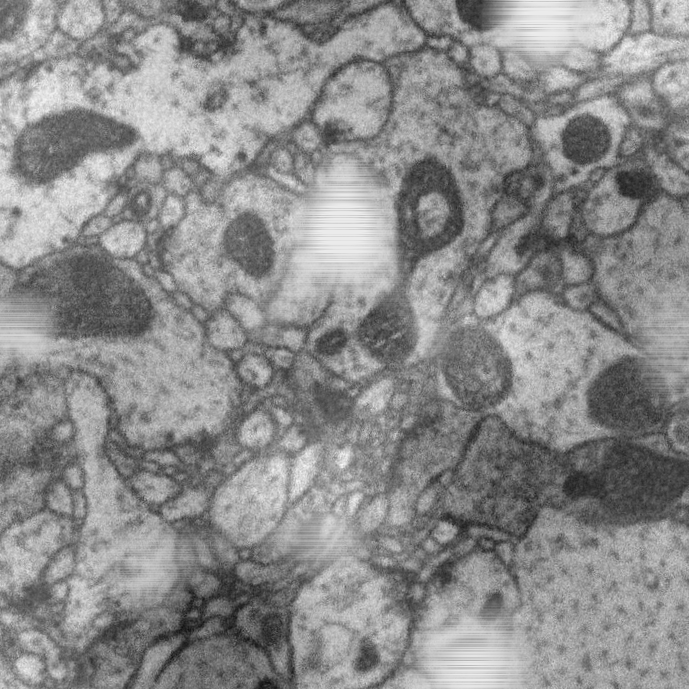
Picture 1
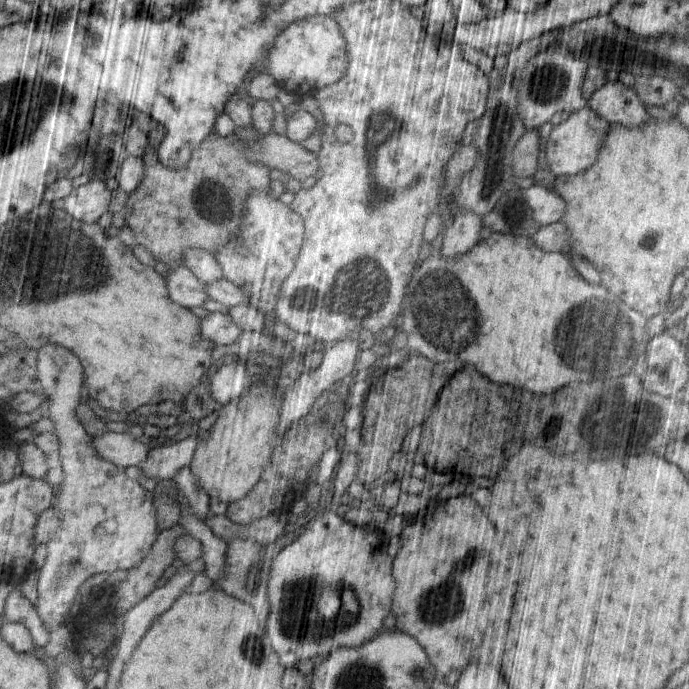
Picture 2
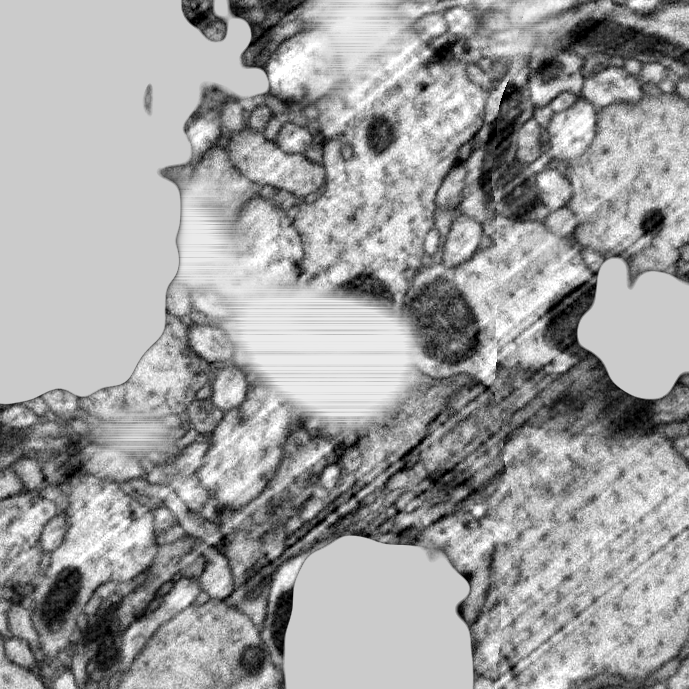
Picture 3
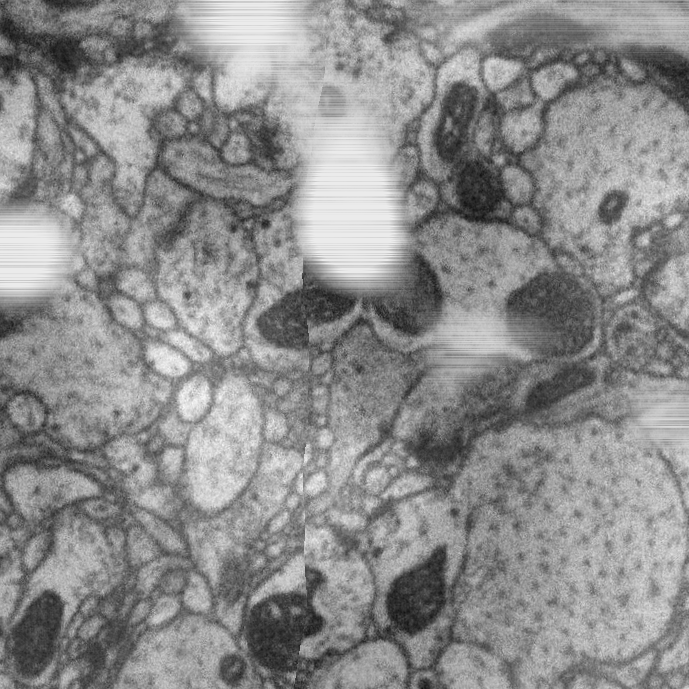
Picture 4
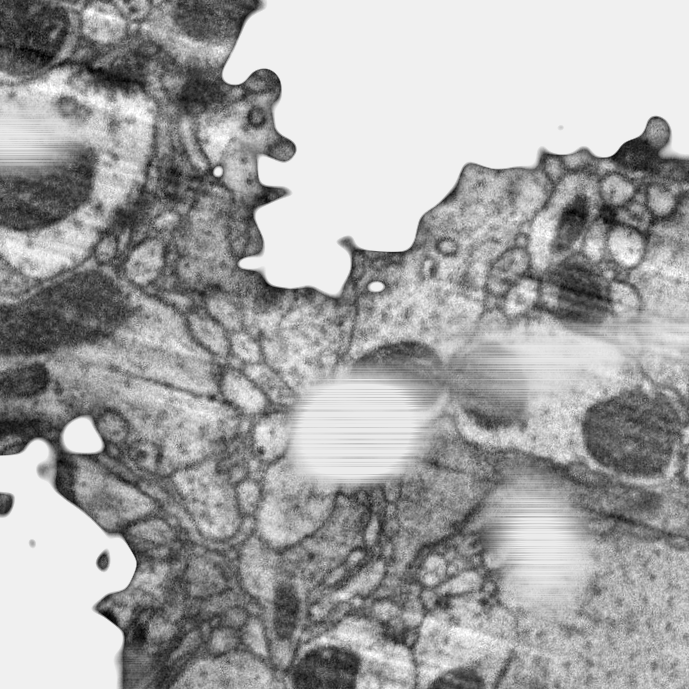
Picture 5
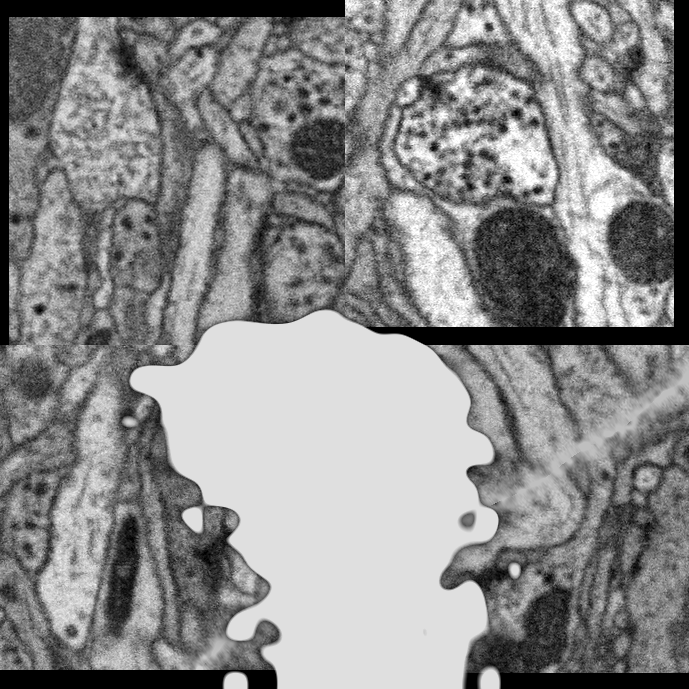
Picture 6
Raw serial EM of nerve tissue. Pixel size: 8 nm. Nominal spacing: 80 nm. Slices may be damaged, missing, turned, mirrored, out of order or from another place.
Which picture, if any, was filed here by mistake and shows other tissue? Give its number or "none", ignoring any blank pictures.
6

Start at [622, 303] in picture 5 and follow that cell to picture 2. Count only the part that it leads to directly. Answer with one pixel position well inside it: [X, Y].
[548, 207]

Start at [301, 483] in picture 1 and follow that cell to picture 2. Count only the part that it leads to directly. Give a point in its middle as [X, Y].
[338, 365]

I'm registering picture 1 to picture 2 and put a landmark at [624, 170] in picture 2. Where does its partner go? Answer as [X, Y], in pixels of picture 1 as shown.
[661, 230]

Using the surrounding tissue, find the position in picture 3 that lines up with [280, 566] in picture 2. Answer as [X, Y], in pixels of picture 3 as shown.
[279, 581]

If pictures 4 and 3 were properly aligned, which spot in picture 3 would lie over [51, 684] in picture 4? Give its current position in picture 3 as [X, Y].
[70, 660]

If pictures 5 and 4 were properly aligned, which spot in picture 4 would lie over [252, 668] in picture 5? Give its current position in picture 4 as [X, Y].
[206, 629]

